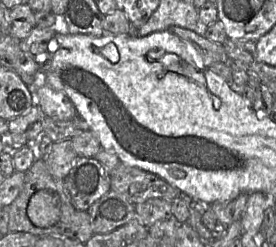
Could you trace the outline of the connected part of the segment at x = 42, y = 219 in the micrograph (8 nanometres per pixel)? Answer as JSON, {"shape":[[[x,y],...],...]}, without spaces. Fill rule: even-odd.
{"shape":[[[39,190],[30,198],[27,215],[37,227],[47,228],[56,224],[60,219],[60,199],[51,190]]]}

